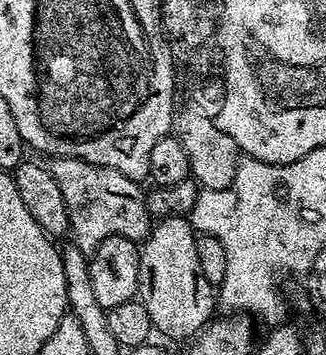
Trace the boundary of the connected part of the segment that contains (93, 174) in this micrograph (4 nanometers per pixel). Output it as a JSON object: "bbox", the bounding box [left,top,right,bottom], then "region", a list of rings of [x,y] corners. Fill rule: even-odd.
{"bbox":[49,157,152,255],"region":[[[56,157],[49,162],[52,179],[64,195],[70,216],[70,233],[73,244],[81,253],[92,255],[104,239],[120,235],[129,241],[143,242],[152,228],[152,214],[146,206],[146,193],[137,181],[120,175],[120,171],[100,167],[75,157]]]}

